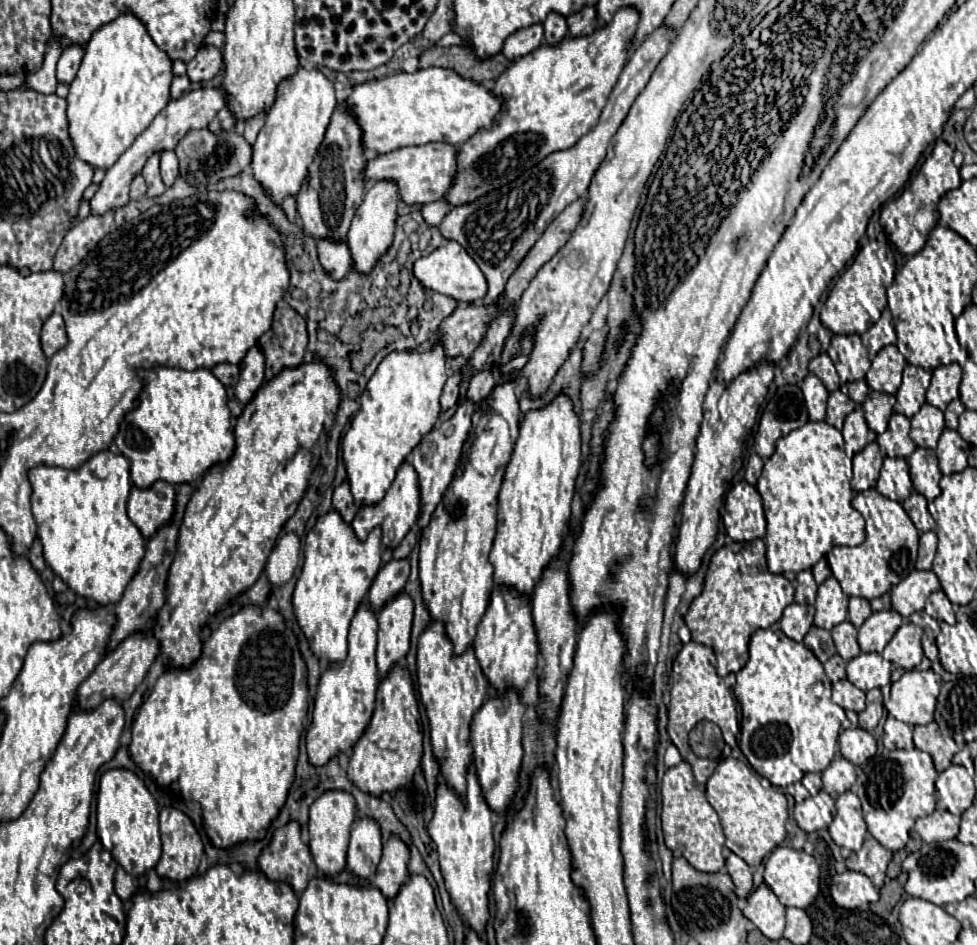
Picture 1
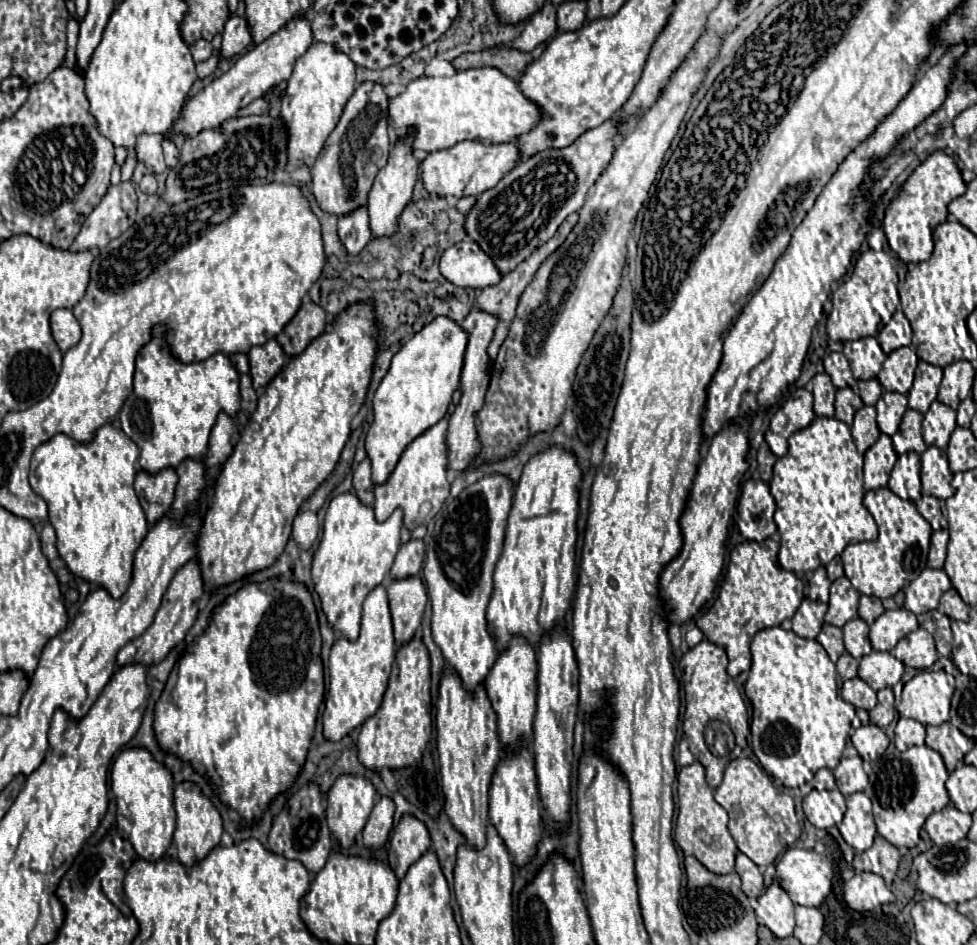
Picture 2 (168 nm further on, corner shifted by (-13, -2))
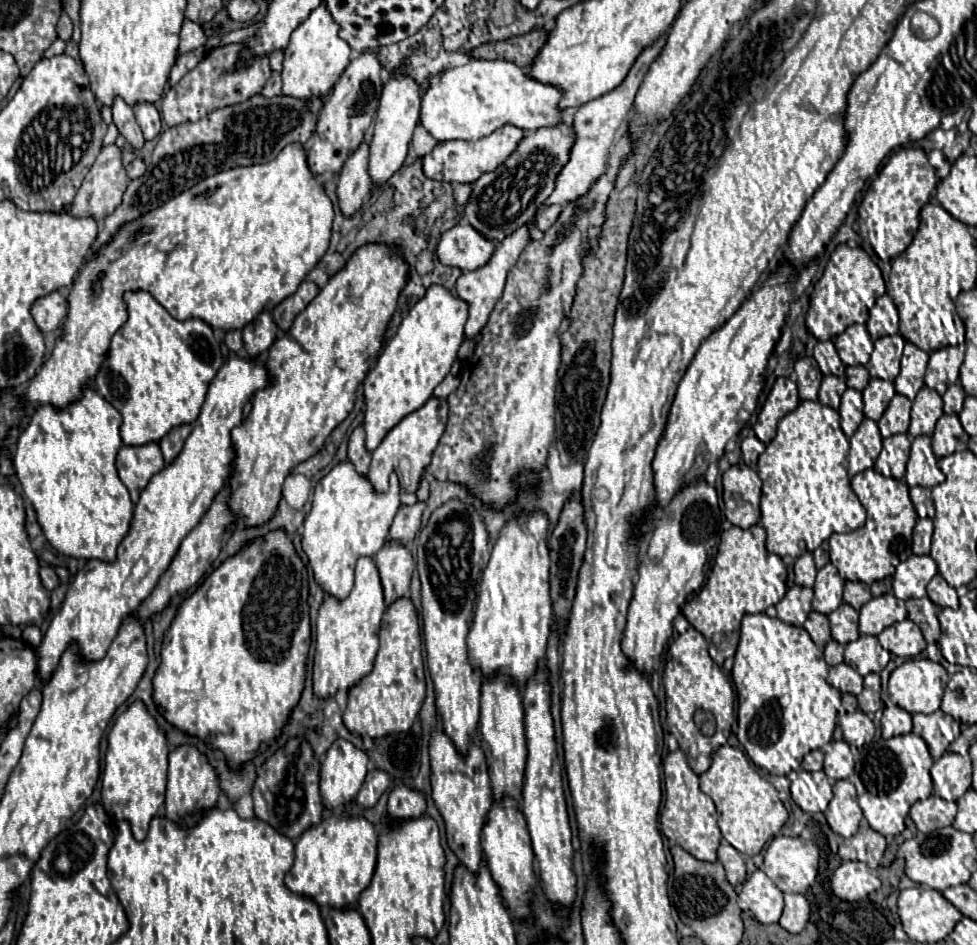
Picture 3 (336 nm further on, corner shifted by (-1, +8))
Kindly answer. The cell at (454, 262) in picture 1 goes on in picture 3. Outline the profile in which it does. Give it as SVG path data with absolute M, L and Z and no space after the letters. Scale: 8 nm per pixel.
M460 222L442 234L438 244L438 258L446 266L460 270L476 270L488 262L496 244L484 238L478 230L472 230L468 222Z

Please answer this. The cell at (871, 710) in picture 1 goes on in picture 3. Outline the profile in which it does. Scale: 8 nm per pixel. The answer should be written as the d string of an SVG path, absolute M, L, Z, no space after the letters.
M868 674L864 678L864 690L858 696L858 704L862 712L866 712L870 718L874 716L874 712L880 706L880 676L878 674Z

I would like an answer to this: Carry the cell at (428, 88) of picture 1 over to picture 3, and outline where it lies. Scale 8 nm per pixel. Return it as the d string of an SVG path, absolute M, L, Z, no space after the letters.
M472 60L466 66L450 68L442 72L440 82L430 84L422 94L422 110L420 120L422 126L440 142L444 140L478 140L484 136L490 136L496 128L504 124L514 124L526 132L536 132L538 128L556 126L562 118L562 110L558 108L558 102L562 98L562 90L552 84L542 84L528 74L520 66L508 60Z

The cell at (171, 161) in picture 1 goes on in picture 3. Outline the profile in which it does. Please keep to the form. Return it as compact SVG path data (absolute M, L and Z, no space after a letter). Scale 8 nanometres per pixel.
M140 102L140 104L134 106L134 114L136 114L136 120L138 120L146 140L152 140L154 136L158 136L158 132L160 132L160 114L158 114L154 104Z

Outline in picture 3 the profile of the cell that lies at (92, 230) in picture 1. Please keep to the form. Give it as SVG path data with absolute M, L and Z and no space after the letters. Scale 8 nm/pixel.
M116 144L104 146L100 150L96 162L88 170L88 174L86 174L86 178L84 178L84 182L82 182L76 198L72 202L72 214L74 216L92 216L96 220L106 218L122 202L126 186L128 186L128 176L126 176L126 170L122 166L122 150Z

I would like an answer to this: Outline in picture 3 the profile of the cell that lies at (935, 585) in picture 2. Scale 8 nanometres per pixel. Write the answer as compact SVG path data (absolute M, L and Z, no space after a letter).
M910 556L896 566L894 574L894 596L900 600L926 596L928 582L936 576L936 562L932 556Z

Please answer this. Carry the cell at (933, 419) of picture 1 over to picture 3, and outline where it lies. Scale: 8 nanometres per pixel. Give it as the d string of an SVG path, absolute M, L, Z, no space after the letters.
M922 386L912 402L912 416L910 416L908 432L912 436L920 436L920 434L932 436L934 424L940 416L942 416L942 396L936 390Z

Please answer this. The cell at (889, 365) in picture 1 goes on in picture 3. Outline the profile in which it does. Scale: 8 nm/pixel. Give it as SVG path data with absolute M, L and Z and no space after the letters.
M899 333L878 338L874 342L874 352L870 356L870 362L866 364L870 377L892 382L900 372L903 349L904 338Z

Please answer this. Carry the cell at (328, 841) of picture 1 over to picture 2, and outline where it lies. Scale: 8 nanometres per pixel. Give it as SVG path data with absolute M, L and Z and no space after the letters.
M340 776L326 796L326 820L332 832L332 838L340 844L342 850L348 850L356 834L362 832L372 806L376 790L366 778L358 776Z

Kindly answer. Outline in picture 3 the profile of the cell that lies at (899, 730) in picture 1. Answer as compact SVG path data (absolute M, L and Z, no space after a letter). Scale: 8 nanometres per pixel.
M882 692L883 715L881 719L881 734L884 738L892 738L898 734L912 732L912 716L892 702L890 692Z

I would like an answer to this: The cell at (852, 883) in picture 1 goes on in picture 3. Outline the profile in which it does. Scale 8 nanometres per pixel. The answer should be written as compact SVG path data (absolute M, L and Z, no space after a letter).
M844 862L832 876L832 892L846 902L858 902L880 888L880 880L864 862Z

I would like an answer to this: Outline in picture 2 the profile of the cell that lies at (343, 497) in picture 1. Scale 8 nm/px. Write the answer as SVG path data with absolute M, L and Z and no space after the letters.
M362 460L354 472L354 492L362 504L372 506L374 502L374 484L370 480L370 460Z

